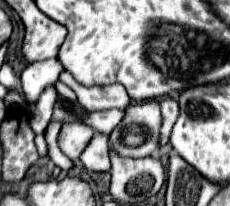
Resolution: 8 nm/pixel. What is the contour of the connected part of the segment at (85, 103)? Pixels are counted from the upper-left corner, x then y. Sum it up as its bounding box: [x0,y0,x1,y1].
[59,70,130,112]

